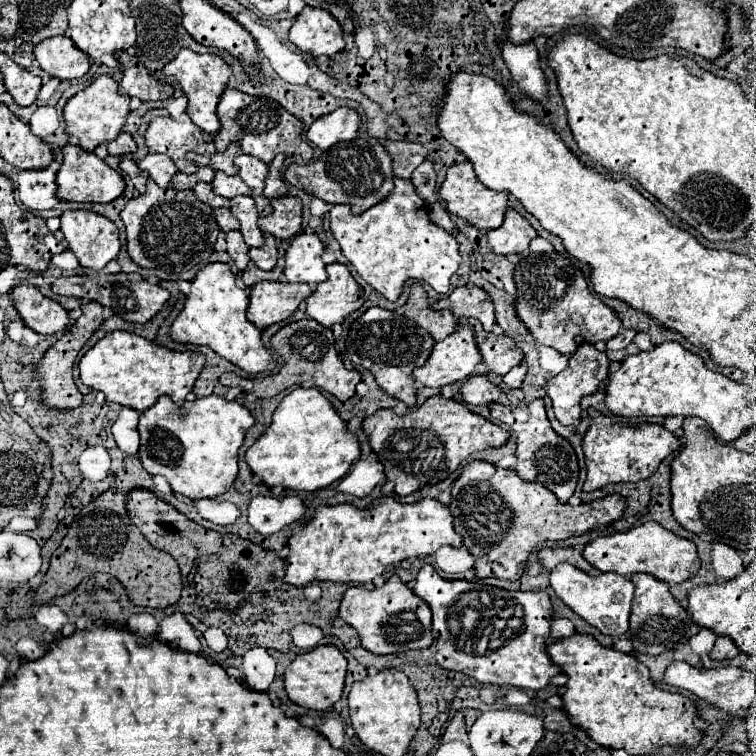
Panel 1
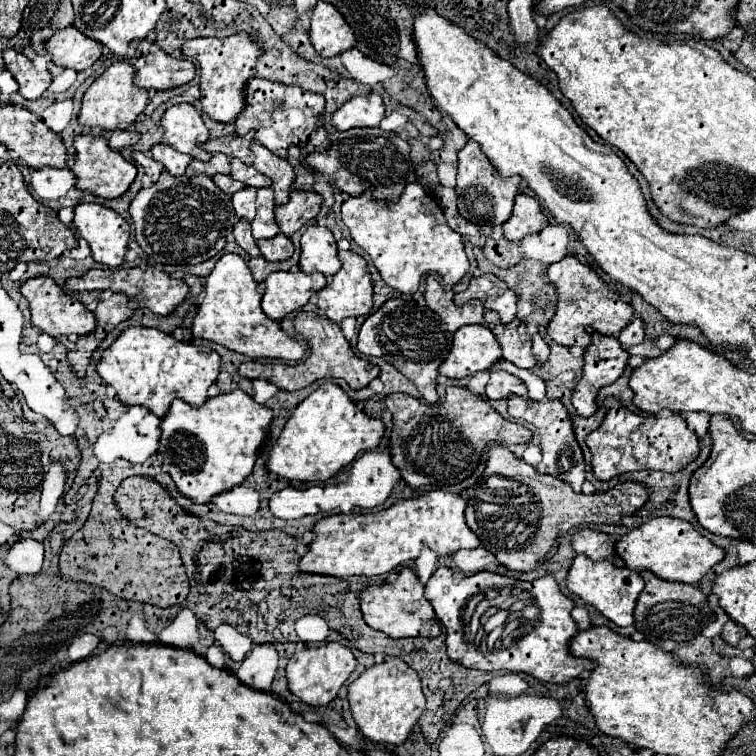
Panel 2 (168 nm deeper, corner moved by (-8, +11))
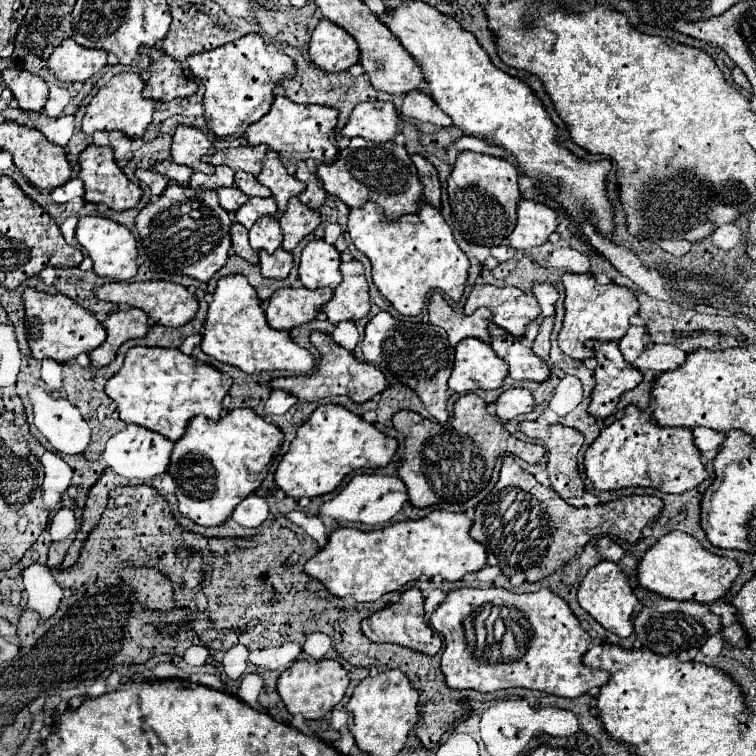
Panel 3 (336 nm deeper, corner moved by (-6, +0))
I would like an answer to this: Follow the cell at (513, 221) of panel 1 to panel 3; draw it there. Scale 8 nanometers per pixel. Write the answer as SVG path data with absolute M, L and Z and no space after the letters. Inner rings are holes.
M519 201L517 209L517 227L509 235L511 247L517 251L529 251L537 245L547 243L549 235L557 229L559 215L551 207L537 201Z

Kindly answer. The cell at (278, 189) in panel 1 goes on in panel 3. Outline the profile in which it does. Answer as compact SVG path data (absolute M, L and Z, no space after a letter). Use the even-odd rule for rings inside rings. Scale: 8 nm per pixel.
M311 177L311 181L307 183L307 189L299 195L299 201L311 209L319 209L327 199L327 193L323 189L323 183L317 177Z

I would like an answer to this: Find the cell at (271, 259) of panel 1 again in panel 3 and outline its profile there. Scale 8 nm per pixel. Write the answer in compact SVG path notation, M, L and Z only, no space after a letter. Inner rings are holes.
M277 249L275 253L261 251L261 261L259 261L261 273L271 279L285 279L293 267L293 257L285 249Z

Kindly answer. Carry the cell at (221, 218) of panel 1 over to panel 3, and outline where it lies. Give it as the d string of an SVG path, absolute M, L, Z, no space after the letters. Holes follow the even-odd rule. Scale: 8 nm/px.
M251 197L243 207L239 207L239 211L235 213L235 219L251 229L253 223L261 217L267 217L267 215L273 215L277 217L277 203L273 197L267 197L267 199L261 199L261 197Z

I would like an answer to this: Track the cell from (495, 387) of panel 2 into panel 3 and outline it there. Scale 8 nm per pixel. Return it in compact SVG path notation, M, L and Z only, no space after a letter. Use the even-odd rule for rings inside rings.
M509 389L501 393L501 397L495 401L497 407L497 417L503 421L511 421L517 415L531 413L535 409L535 401L531 391L527 389Z

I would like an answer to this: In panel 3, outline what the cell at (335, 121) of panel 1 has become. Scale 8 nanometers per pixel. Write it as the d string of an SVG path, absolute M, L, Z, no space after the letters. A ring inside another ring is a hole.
M359 103L351 117L349 123L343 127L343 135L353 139L353 137L363 137L375 143L391 141L399 131L399 113L393 103Z

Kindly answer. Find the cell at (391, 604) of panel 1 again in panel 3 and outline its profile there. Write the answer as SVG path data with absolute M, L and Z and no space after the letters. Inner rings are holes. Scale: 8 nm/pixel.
M409 589L401 595L399 603L389 605L377 613L373 613L369 619L363 621L363 633L373 641L373 643L395 643L425 655L435 655L441 649L441 637L437 631L433 631L425 623L425 609L423 609L423 595L419 589Z

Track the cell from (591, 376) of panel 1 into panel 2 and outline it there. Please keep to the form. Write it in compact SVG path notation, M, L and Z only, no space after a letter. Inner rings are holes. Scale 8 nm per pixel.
M590 326L587 327L587 332L591 337L591 344L585 350L585 356L583 356L583 360L585 360L583 374L577 380L575 388L571 390L571 404L573 404L573 408L577 410L579 416L591 416L591 414L595 414L595 410L597 410L595 396L597 396L599 388L615 382L623 374L623 370L627 366L627 360L629 360L627 350L621 348L621 344L619 344L619 340L615 336L603 336L603 334L599 334L599 332L593 330Z

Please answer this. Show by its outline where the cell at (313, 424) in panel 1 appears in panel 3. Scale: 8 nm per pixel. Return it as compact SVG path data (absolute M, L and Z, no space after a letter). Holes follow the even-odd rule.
M321 405L313 411L309 421L299 427L295 441L275 471L275 483L285 495L295 499L321 497L335 491L347 475L359 469L385 467L395 453L397 439L383 435L375 425L341 405Z

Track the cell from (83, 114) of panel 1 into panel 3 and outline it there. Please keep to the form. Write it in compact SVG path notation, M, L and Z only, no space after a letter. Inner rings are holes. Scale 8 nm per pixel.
M129 71L129 73L119 73L115 77L111 77L111 81L107 85L103 85L97 95L91 99L91 103L87 105L87 113L83 117L83 133L93 135L95 131L121 131L123 135L137 139L143 137L147 127L151 125L151 117L153 117L153 101L145 99L141 95L145 87L145 81L141 79L141 75L137 71Z

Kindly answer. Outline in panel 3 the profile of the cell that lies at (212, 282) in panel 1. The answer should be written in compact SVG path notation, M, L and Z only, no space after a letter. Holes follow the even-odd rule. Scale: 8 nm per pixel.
M231 275L217 283L213 301L209 303L201 349L217 361L229 363L249 375L275 369L307 373L315 367L315 357L307 349L299 347L289 333L271 329L267 325L257 293L241 275Z

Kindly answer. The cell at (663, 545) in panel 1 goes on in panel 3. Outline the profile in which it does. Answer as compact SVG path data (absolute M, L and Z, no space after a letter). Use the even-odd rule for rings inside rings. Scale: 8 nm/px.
M675 531L661 537L643 555L637 573L639 573L639 585L653 593L659 593L661 597L709 605L723 599L729 593L733 581L741 573L741 565L735 559L719 557L711 551L705 551L701 543L697 543L697 539L693 539L691 535Z

